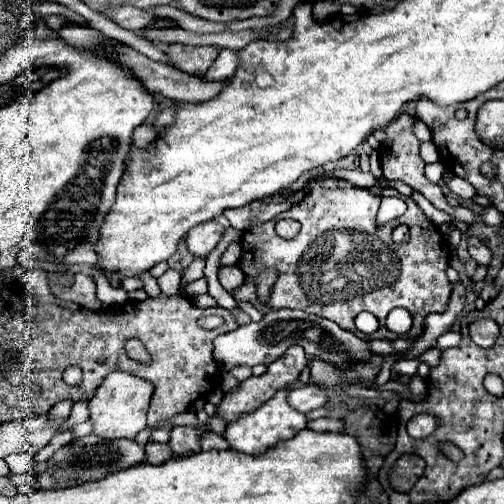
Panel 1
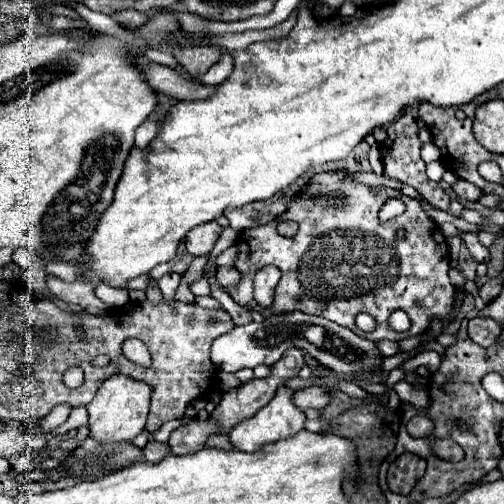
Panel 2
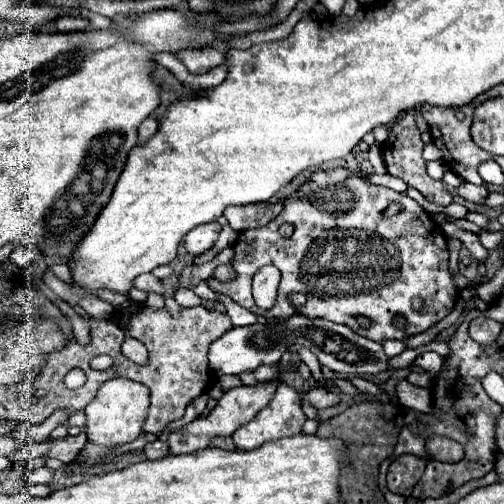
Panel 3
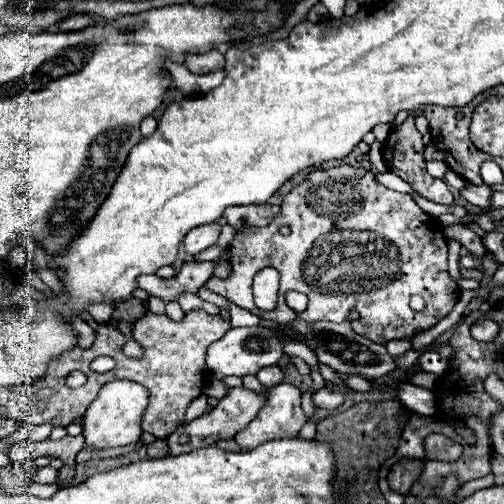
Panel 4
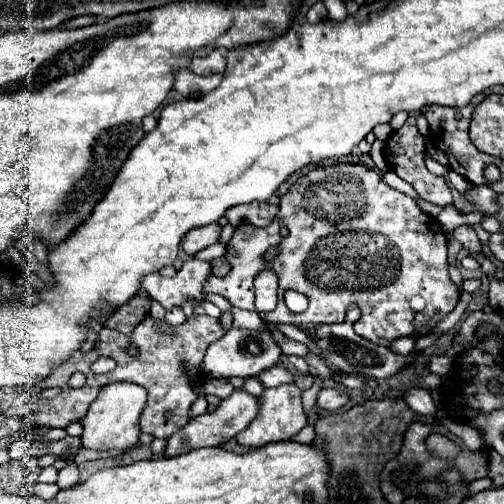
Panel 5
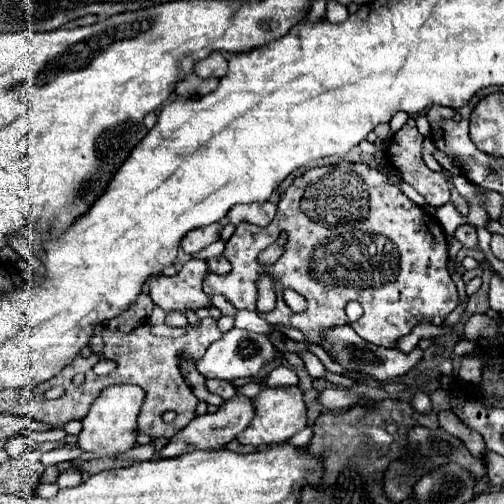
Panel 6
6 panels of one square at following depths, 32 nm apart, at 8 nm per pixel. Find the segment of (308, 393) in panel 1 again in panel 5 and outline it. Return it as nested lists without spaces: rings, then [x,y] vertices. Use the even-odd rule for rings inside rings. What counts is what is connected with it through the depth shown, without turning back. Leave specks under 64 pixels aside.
[[[322,388],[320,396],[316,398],[316,406],[330,410],[330,412],[338,410],[346,402],[348,402],[348,394],[344,390],[338,390],[338,388]]]

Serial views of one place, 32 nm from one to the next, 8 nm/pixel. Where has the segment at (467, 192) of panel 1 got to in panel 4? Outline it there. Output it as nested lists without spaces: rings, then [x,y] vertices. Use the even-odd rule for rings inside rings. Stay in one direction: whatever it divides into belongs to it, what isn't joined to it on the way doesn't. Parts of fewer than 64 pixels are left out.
[[[466,184],[462,190],[460,190],[460,196],[466,198],[470,204],[474,206],[480,206],[480,208],[490,208],[490,196],[492,196],[492,190],[486,186],[486,184],[480,184],[480,186],[474,186],[474,184]]]

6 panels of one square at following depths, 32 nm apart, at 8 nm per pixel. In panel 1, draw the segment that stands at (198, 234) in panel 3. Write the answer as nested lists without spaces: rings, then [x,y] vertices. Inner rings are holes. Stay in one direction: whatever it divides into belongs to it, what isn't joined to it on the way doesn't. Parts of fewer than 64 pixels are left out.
[[[214,220],[204,222],[188,232],[188,236],[186,236],[188,250],[196,258],[206,258],[218,246],[218,242],[222,240],[222,234],[224,234],[224,228],[218,222],[214,222]]]

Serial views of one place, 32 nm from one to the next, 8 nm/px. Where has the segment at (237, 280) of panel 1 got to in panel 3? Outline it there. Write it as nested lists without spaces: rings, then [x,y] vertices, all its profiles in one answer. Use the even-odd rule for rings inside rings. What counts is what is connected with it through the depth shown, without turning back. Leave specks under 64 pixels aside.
[[[224,264],[224,266],[218,266],[214,270],[214,278],[220,280],[220,282],[232,282],[236,278],[236,272],[234,272],[234,268],[230,264]]]

